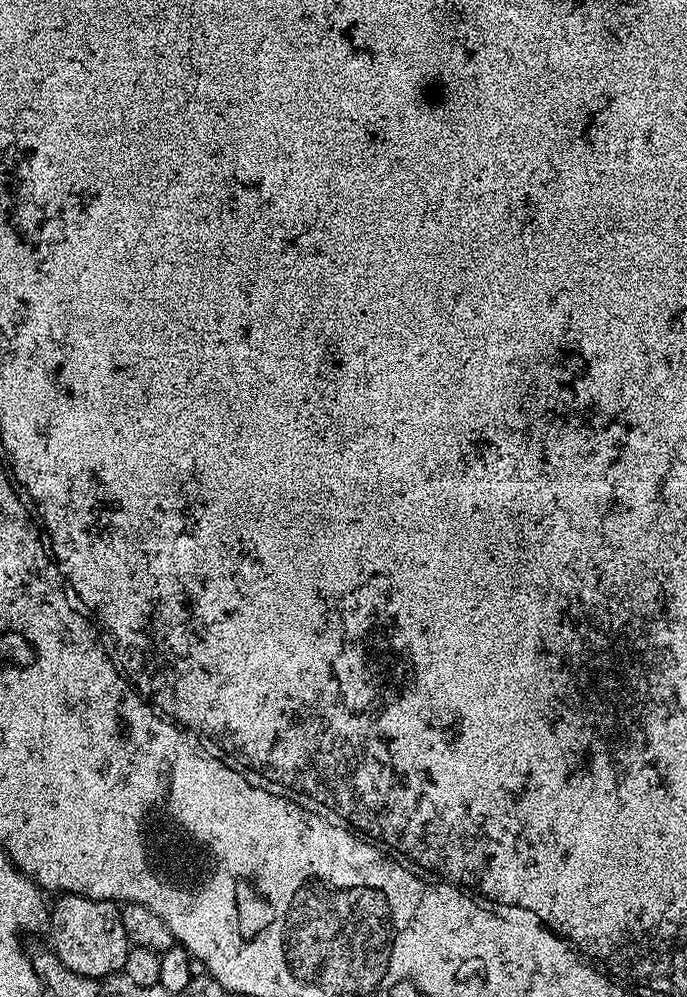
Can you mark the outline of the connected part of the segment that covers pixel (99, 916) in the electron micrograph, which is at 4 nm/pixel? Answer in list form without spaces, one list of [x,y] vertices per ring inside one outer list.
[[[67,894],[61,895],[57,900],[60,901],[51,905],[46,932],[52,935],[50,948],[58,959],[74,974],[83,976],[105,978],[104,976],[115,977],[123,973],[130,945],[126,930],[122,930],[117,901]]]

